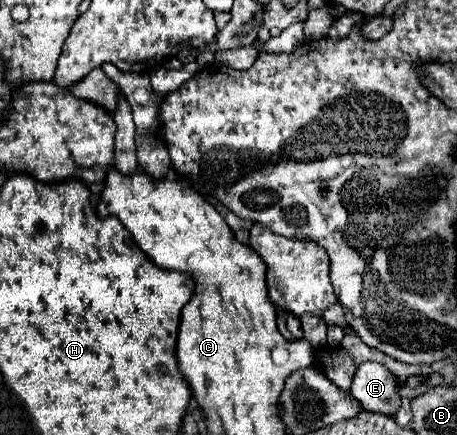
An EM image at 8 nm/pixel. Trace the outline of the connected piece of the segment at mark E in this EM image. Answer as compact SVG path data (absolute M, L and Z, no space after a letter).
M377 362L361 364L355 372L351 396L369 412L395 416L401 408L401 392L397 378Z

